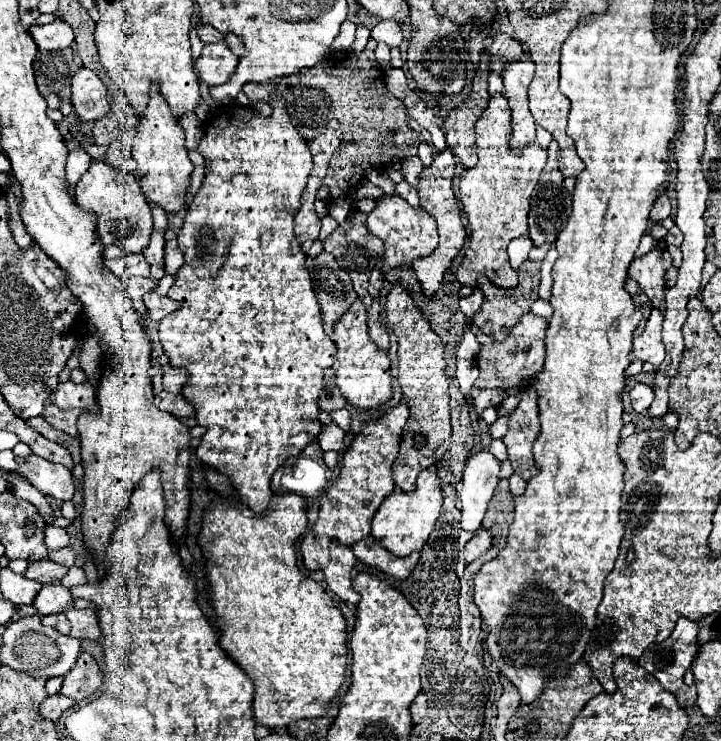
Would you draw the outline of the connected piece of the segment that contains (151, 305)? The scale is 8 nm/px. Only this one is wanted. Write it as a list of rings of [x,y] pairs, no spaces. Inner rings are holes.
[[[147,292],[145,298],[143,298],[143,302],[145,302],[145,308],[147,308],[147,316],[149,316],[153,322],[159,322],[159,320],[165,318],[167,314],[175,312],[177,306],[179,306],[175,300],[167,298],[167,296],[159,296],[159,294],[155,294],[155,292]]]

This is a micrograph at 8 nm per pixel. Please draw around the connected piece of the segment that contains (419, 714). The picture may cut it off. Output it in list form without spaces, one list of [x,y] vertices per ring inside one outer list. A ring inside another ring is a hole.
[[[421,692],[409,706],[409,712],[411,712],[411,720],[415,724],[419,724],[425,716],[427,716],[427,696]]]

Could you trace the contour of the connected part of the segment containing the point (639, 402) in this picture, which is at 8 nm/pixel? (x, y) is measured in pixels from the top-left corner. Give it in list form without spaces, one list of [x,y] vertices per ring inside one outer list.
[[[639,382],[639,384],[633,386],[633,390],[629,392],[629,396],[631,396],[633,410],[635,412],[645,412],[651,406],[651,402],[653,402],[653,388],[647,386],[647,384],[643,384],[643,382]]]

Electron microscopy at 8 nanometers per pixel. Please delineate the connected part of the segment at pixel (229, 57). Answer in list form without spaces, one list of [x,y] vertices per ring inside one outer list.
[[[225,42],[205,44],[197,60],[197,74],[207,86],[219,86],[235,72],[239,58],[227,48]]]

